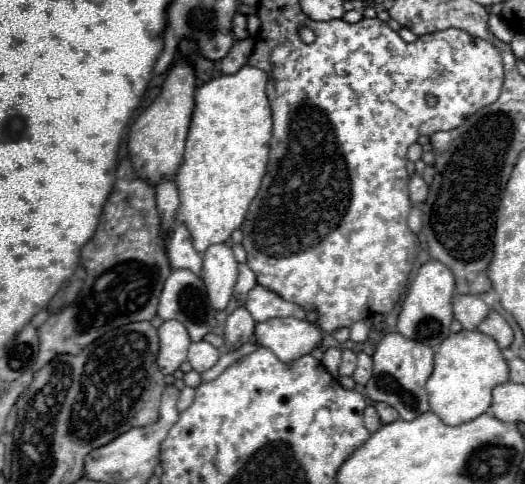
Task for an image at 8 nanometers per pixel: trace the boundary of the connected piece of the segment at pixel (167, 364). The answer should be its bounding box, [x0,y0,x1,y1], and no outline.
[156,321,190,375]

